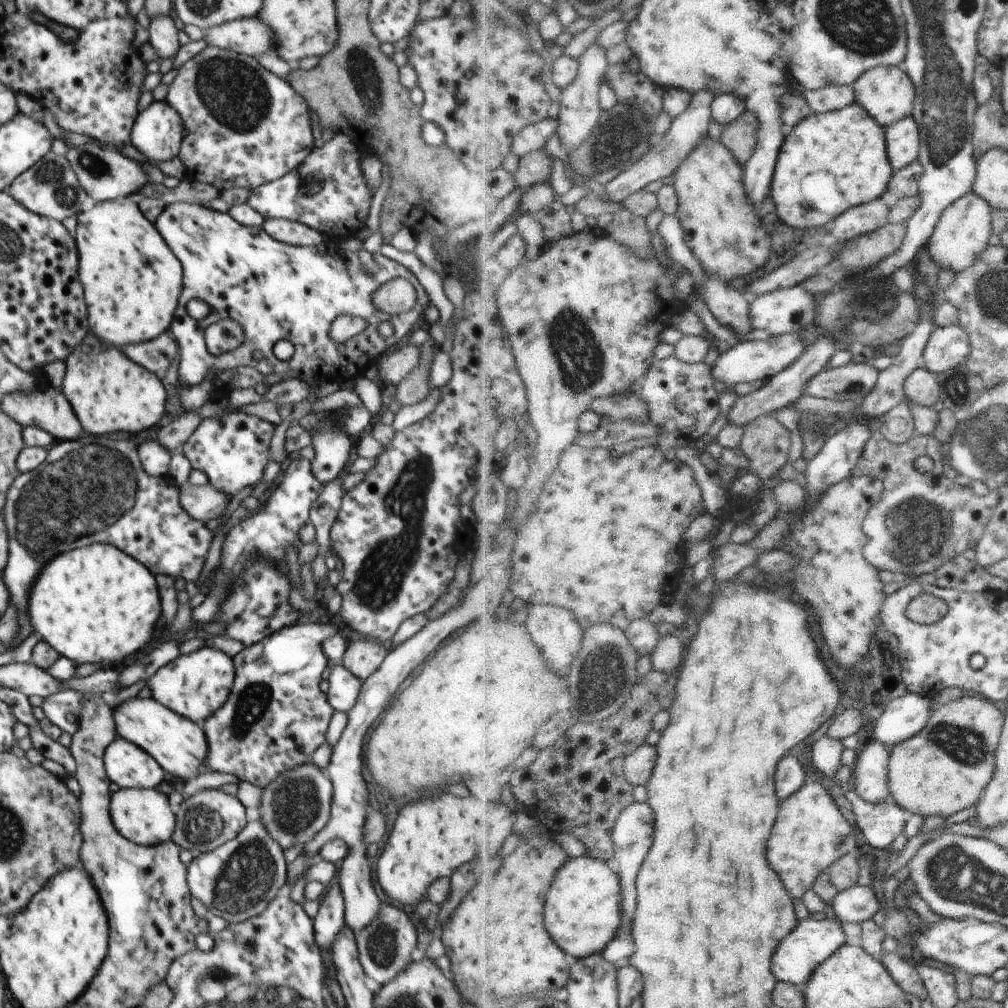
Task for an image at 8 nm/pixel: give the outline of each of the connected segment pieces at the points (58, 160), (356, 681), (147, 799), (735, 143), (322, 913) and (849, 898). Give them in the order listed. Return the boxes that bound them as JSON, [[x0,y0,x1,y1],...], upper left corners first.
[[10,151,93,222],[326,664,362,713],[109,787,176,847],[721,110,760,165],[313,882,346,949],[834,885,882,925]]

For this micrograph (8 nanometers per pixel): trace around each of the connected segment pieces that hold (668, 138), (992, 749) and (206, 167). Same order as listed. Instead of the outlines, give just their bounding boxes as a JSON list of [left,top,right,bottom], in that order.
[[606,90,716,203],[892,696,1004,818],[164,46,315,192]]

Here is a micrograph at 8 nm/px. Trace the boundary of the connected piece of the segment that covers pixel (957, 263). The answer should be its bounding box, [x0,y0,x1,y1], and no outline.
[926,191,992,274]

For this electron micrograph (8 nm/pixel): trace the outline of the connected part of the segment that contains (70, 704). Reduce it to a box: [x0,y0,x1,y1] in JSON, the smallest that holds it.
[41,690,83,735]

